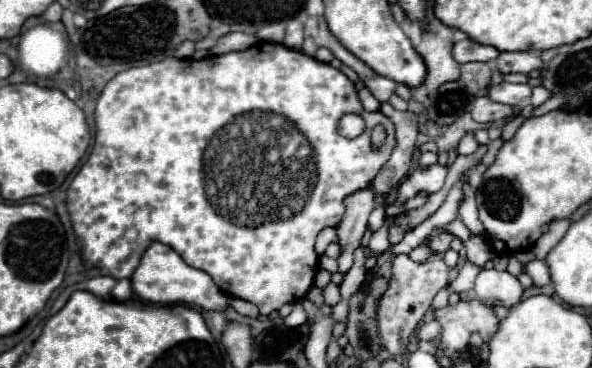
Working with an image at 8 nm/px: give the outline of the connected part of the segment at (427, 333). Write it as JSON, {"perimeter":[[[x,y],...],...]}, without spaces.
{"perimeter":[[[436,318],[424,322],[424,324],[420,326],[420,330],[418,330],[418,336],[420,336],[420,340],[428,340],[430,344],[438,346],[438,344],[440,344],[440,336],[442,336],[442,326],[440,326],[440,322],[438,322]]]}

